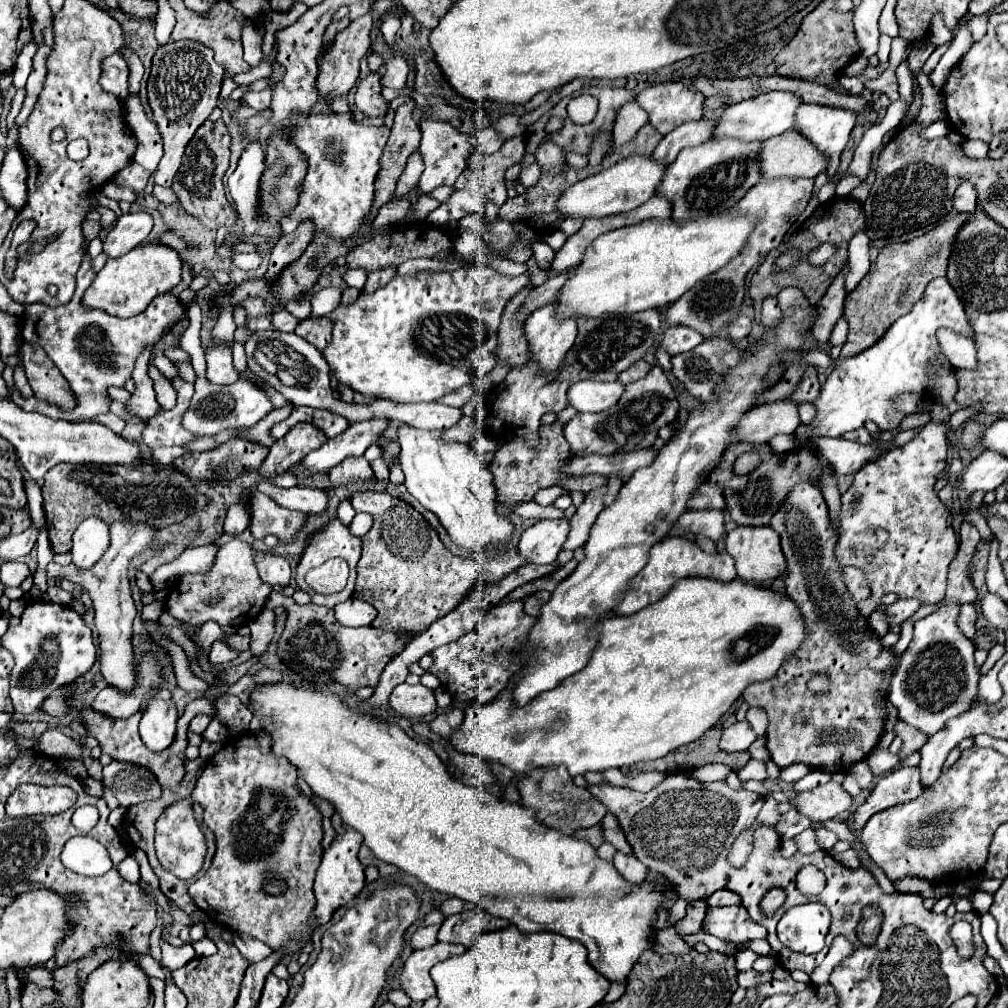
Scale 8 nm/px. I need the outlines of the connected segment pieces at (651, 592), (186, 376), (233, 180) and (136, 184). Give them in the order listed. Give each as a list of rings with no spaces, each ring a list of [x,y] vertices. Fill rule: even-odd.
[[[669,536],[651,548],[647,566],[631,580],[631,584],[625,592],[625,600],[621,600],[621,604],[615,608],[615,612],[621,616],[635,614],[641,608],[645,608],[647,604],[661,600],[679,578],[687,578],[687,576],[711,576],[711,578],[719,578],[719,580],[733,580],[737,574],[735,574],[733,558],[725,550],[717,552],[717,554],[709,554],[709,552],[703,552],[695,542],[689,542],[681,536]]]
[[[174,362],[178,367],[180,377],[187,381],[194,383],[196,381],[196,373],[192,367],[191,362]]]
[[[255,138],[251,140],[237,164],[237,170],[229,176],[227,188],[237,204],[237,210],[245,222],[245,234],[255,234],[259,232],[259,222],[257,222],[257,190],[259,190],[259,178],[263,172],[263,146],[261,140]]]
[[[131,160],[121,172],[117,172],[117,176],[113,178],[113,182],[117,186],[125,186],[125,188],[131,188],[135,194],[139,194],[145,184],[149,180],[149,172],[143,170],[135,160]]]

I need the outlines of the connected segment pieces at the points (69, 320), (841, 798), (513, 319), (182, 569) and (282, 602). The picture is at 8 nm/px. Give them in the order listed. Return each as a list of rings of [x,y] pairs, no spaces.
[[[83,222],[81,228],[85,238],[85,254],[81,268],[77,272],[77,290],[73,298],[57,308],[49,308],[45,304],[25,306],[25,324],[21,328],[23,340],[29,344],[39,344],[73,386],[73,392],[77,396],[75,412],[61,412],[53,408],[53,418],[63,420],[79,420],[79,418],[91,420],[99,414],[109,412],[111,396],[107,388],[109,386],[125,388],[125,382],[131,380],[135,362],[143,354],[143,350],[149,350],[157,342],[161,342],[163,336],[169,332],[171,324],[183,316],[183,306],[173,294],[157,296],[157,300],[153,300],[153,304],[149,304],[145,312],[131,318],[117,318],[101,310],[83,308],[81,296],[95,280],[95,270],[91,264],[91,256],[87,254],[87,246],[93,238],[99,236],[99,226],[95,222]]]
[[[829,780],[823,786],[817,786],[809,792],[801,792],[795,798],[797,810],[807,816],[811,822],[825,822],[841,816],[851,810],[853,798],[843,790],[843,786],[835,780]]]
[[[527,286],[517,296],[513,296],[509,300],[509,304],[505,306],[505,312],[501,318],[497,356],[501,362],[511,364],[511,368],[521,366],[529,360],[529,344],[527,344],[523,324],[517,322],[517,312],[521,310],[521,304],[525,302],[525,298],[529,296],[531,290],[533,290],[533,286]]]
[[[216,542],[209,546],[199,546],[199,548],[187,548],[179,558],[175,558],[173,562],[161,564],[153,574],[151,574],[151,582],[155,584],[155,590],[163,590],[165,582],[171,576],[179,576],[179,574],[195,574],[195,572],[207,572],[209,566],[215,560],[215,554],[218,552]]]
[[[257,550],[255,556],[261,578],[273,586],[273,594],[267,600],[267,606],[281,606],[287,612],[283,634],[277,642],[277,656],[283,666],[295,672],[303,682],[337,682],[347,686],[349,694],[355,694],[363,686],[377,686],[379,674],[387,666],[387,662],[403,652],[405,640],[393,636],[393,632],[377,630],[373,626],[367,628],[351,628],[337,624],[333,610],[317,604],[295,604],[293,598],[285,598],[281,588],[289,584],[289,562],[283,556],[267,556]]]

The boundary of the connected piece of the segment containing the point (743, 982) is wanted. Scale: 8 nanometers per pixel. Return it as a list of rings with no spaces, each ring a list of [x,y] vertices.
[[[747,970],[747,972],[739,972],[737,978],[739,978],[739,980],[737,980],[739,986],[743,986],[743,988],[755,988],[755,986],[761,984],[761,982],[769,982],[769,980],[773,978],[773,974],[771,974],[771,972]]]

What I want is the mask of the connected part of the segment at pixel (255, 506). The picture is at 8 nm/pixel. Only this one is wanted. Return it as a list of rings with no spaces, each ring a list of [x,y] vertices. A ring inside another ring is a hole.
[[[253,488],[253,500],[249,500],[249,514],[251,514],[249,528],[257,540],[263,538],[265,534],[275,534],[279,542],[289,542],[305,522],[303,512],[287,510],[255,488]]]

